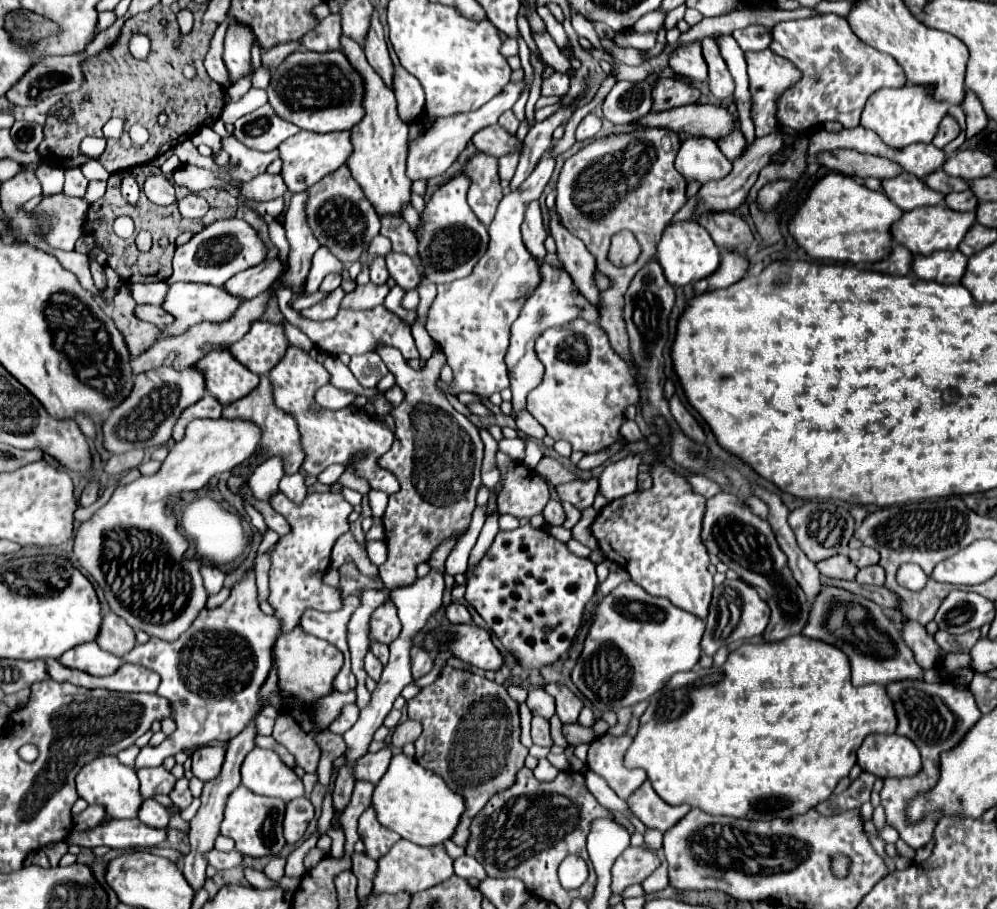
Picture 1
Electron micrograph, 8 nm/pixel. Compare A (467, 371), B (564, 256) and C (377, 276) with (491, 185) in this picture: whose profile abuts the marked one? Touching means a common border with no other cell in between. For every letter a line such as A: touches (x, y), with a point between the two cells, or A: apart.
A: touches (495, 212)
B: apart
C: apart

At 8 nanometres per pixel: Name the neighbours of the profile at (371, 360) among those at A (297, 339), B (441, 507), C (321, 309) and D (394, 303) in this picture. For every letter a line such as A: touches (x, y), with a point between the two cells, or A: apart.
A: apart
B: touches (382, 361)
C: apart
D: apart

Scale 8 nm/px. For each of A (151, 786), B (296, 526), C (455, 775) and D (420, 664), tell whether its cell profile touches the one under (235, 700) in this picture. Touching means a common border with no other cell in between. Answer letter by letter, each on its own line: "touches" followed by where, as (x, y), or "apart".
A: touches (148, 767)
B: touches (279, 621)
C: apart
D: apart

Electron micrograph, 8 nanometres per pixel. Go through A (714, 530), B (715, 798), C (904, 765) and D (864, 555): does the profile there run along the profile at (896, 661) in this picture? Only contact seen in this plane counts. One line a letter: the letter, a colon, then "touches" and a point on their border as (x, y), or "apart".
A: touches (807, 619)
B: touches (846, 656)
C: apart
D: apart

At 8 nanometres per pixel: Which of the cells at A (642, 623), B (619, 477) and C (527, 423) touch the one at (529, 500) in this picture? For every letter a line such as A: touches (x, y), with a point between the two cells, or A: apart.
A: apart
B: apart
C: apart

